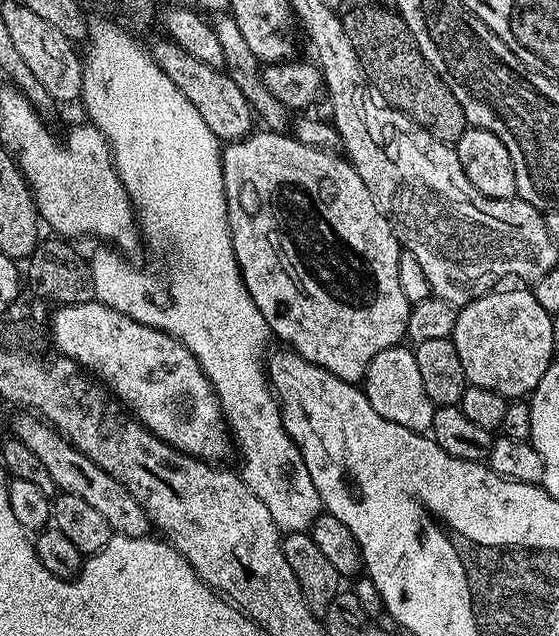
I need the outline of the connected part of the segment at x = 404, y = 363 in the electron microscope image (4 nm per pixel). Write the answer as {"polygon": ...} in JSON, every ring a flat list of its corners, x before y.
{"polygon":[[410,345,390,346,385,348,385,352,379,352,369,364,361,389,369,404,373,404,373,412,377,412,377,416,393,420,393,424,401,424,401,428,430,431,437,407,425,392,425,383,421,381,415,352]]}

